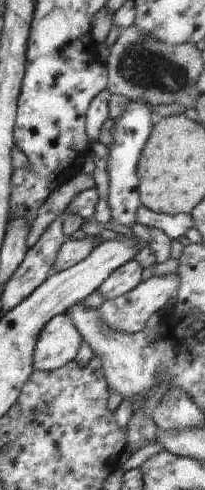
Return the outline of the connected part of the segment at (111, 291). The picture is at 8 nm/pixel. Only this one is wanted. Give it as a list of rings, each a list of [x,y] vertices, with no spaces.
[[[131,260],[121,265],[101,286],[99,292],[108,299],[114,299],[119,295],[133,290],[143,276],[144,266],[138,260]]]

